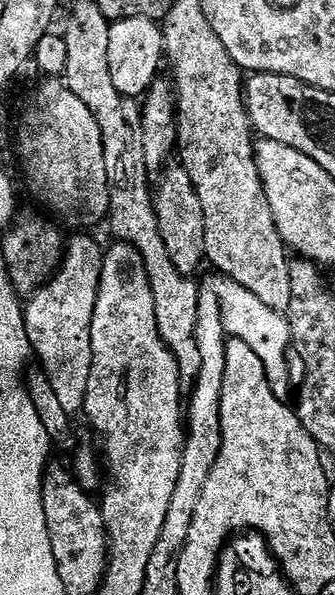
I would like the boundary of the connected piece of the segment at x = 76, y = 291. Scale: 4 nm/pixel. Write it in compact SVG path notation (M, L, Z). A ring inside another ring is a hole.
M78 236L71 244L69 241L65 245L58 271L24 304L26 329L33 355L48 374L48 382L52 382L52 390L56 390L56 399L64 405L64 410L72 414L82 412L84 398L88 394L88 374L92 370L92 314L96 310L96 298L100 290L103 255L103 245L98 245L90 236Z

